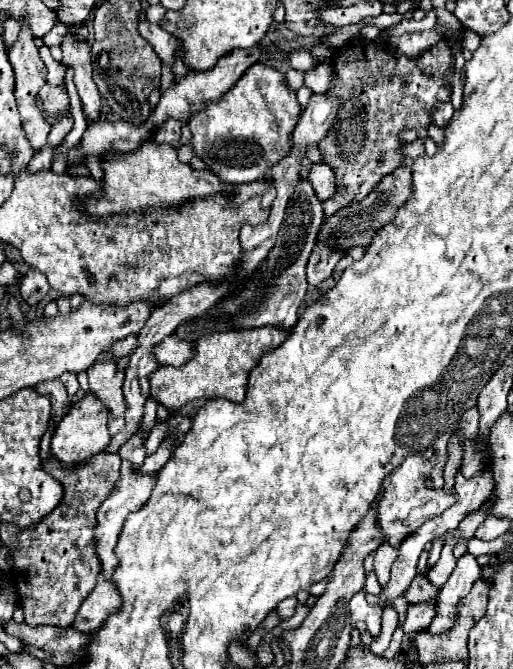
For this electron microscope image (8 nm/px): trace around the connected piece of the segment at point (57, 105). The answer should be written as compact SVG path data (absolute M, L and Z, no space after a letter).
M44 84L40 90L40 102L46 114L52 112L68 112L68 94L64 92L64 88L56 88L50 84Z

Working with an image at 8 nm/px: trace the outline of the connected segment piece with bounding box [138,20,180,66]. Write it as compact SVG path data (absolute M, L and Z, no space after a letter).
M140 20L138 22L138 32L142 38L146 38L154 52L160 56L160 60L164 64L172 64L172 60L180 58L180 42L176 42L176 38L170 32L164 32L158 24L152 24L148 20Z

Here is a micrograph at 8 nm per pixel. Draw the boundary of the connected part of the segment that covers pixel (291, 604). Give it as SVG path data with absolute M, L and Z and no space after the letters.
M296 598L282 600L282 602L280 602L280 608L276 608L276 612L280 614L280 618L290 618L290 616L294 614L294 610L296 610L296 604L298 604Z

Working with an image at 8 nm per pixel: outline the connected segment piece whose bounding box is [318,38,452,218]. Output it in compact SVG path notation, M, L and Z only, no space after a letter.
M354 38L344 48L334 52L332 58L334 78L328 88L328 96L336 96L340 100L338 116L330 128L330 132L318 142L320 154L324 164L328 164L336 174L336 194L322 204L324 216L334 216L340 208L348 206L350 202L358 202L372 192L372 188L386 176L392 174L404 160L400 152L400 138L398 134L406 128L418 130L420 138L426 138L430 126L430 112L438 102L448 102L448 88L444 86L444 78L452 74L452 50L448 42L438 42L426 48L416 58L406 56L392 48L386 42Z

